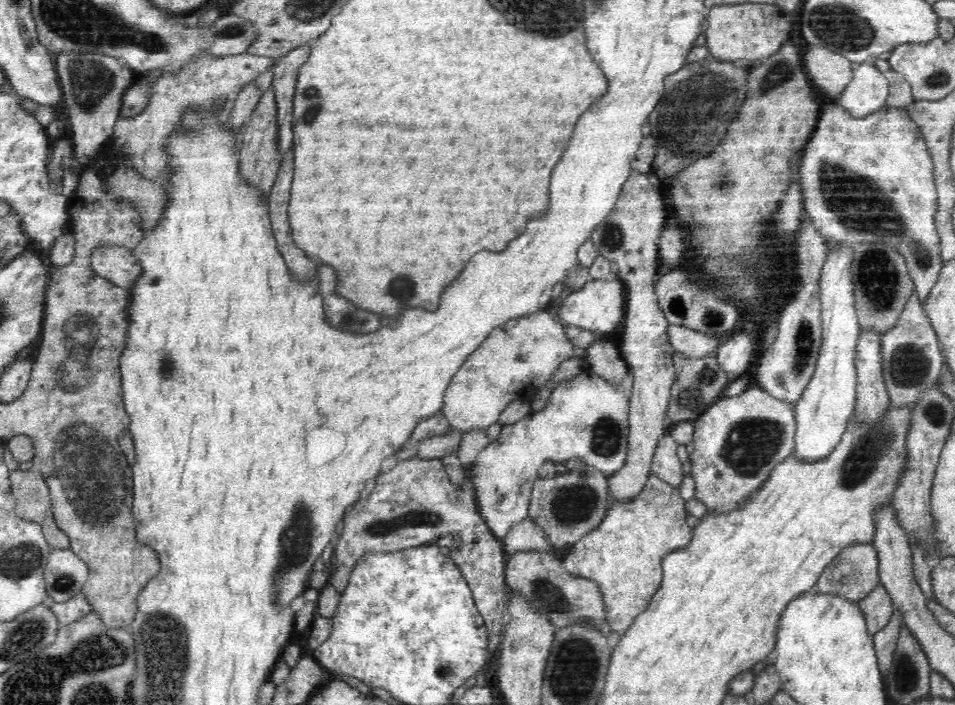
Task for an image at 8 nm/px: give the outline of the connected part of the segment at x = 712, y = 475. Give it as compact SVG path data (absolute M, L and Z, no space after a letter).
M753 383L733 396L719 398L694 420L694 452L692 476L696 480L696 499L706 504L710 515L721 515L738 510L740 505L758 494L769 474L790 453L794 453L794 436L797 428L795 407L787 406Z

